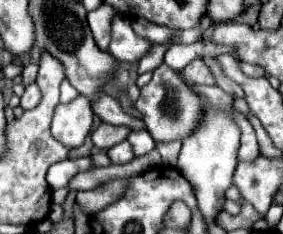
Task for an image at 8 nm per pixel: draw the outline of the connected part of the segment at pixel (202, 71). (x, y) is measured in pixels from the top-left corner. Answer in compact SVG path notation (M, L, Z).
M194 59L190 65L186 65L182 69L182 73L186 75L186 79L190 83L198 83L198 85L216 85L216 79L210 71L210 67L202 61L202 59Z

